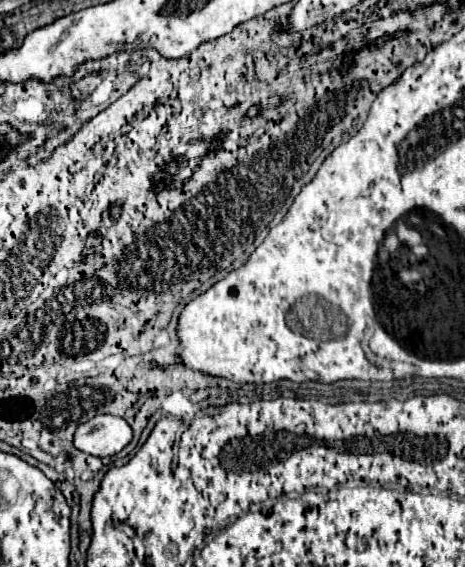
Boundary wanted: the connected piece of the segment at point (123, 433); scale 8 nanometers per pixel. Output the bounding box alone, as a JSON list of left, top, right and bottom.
[74,415,132,457]

